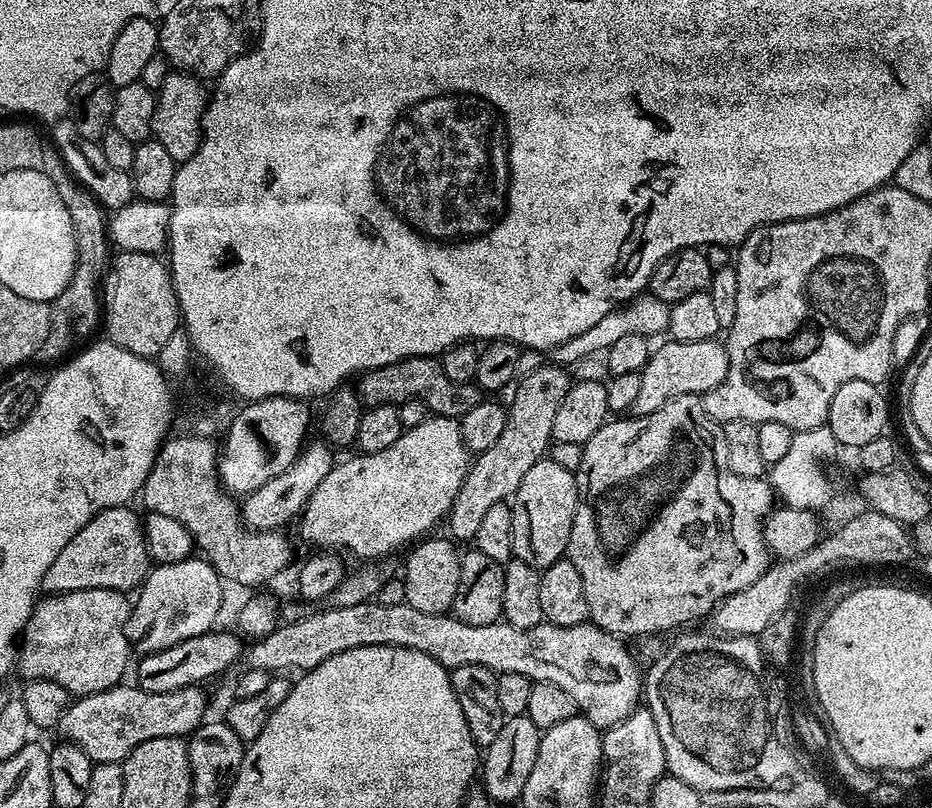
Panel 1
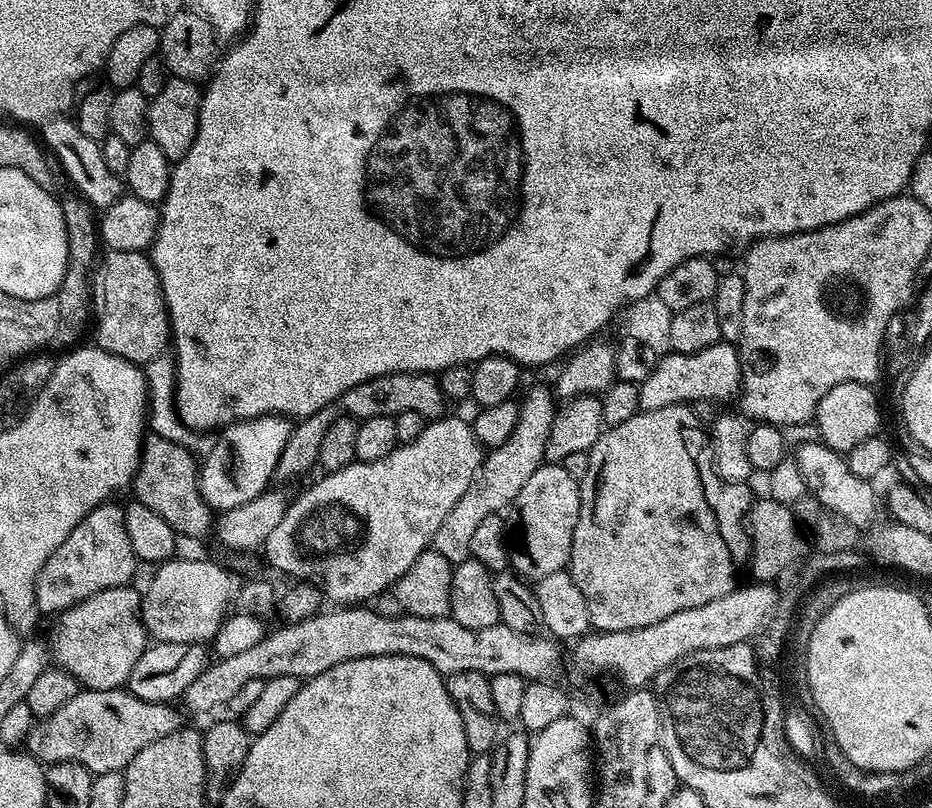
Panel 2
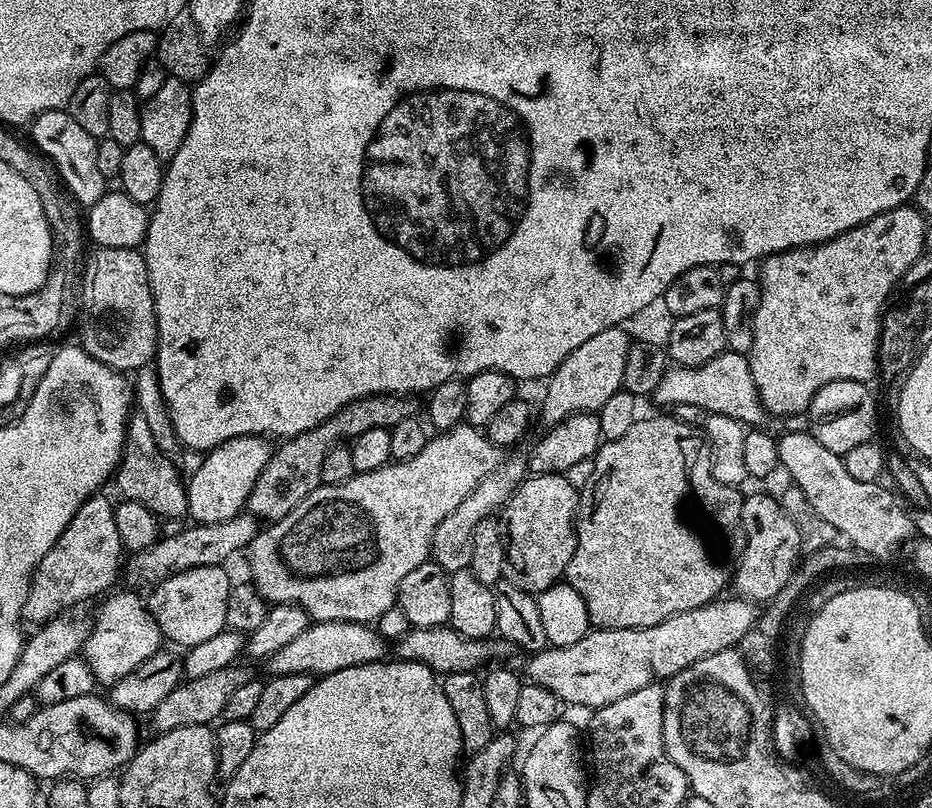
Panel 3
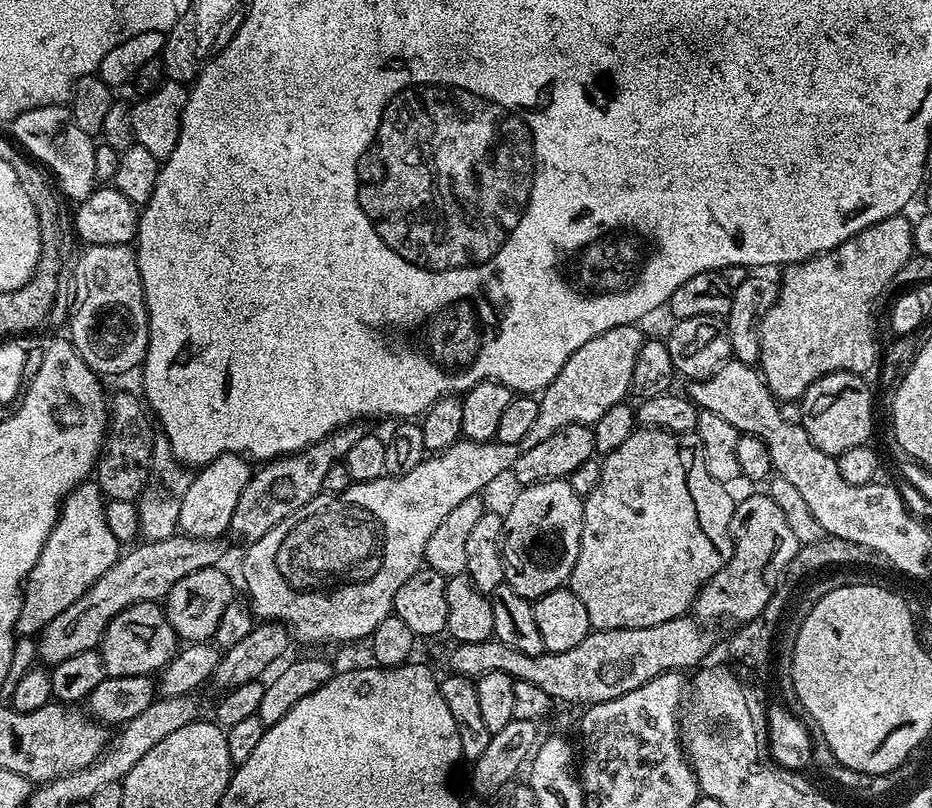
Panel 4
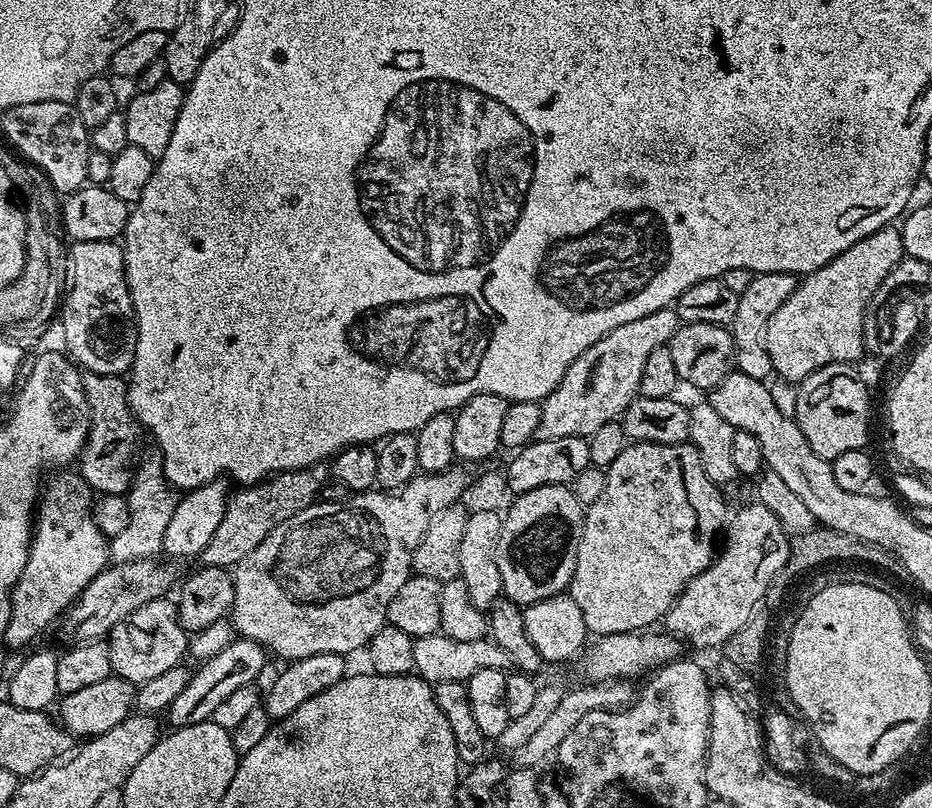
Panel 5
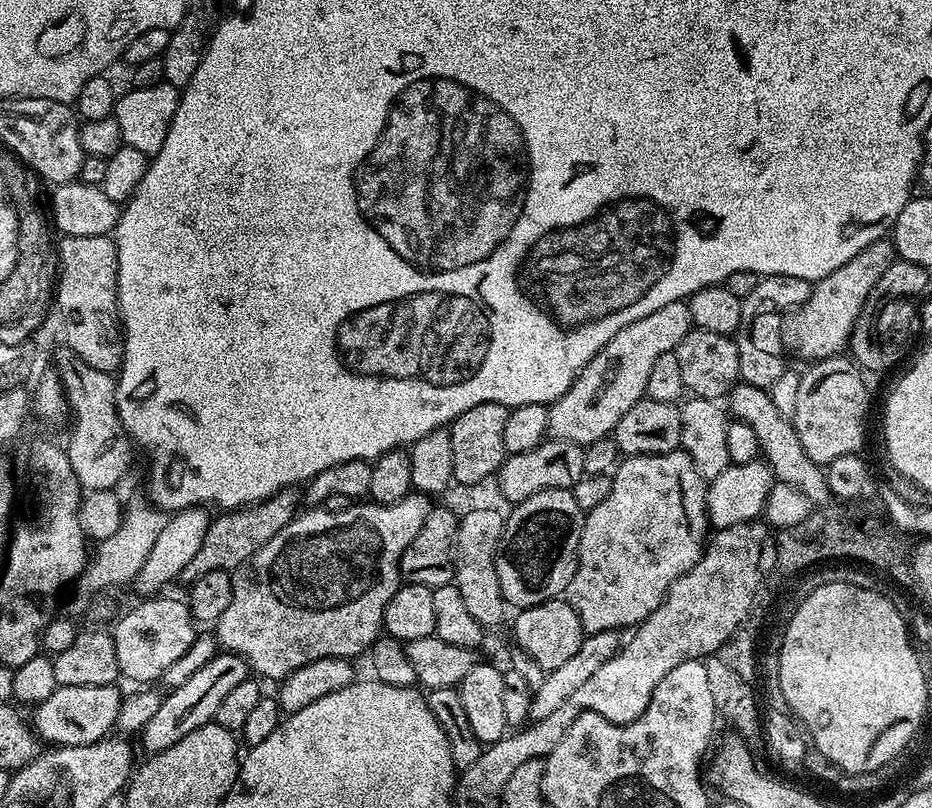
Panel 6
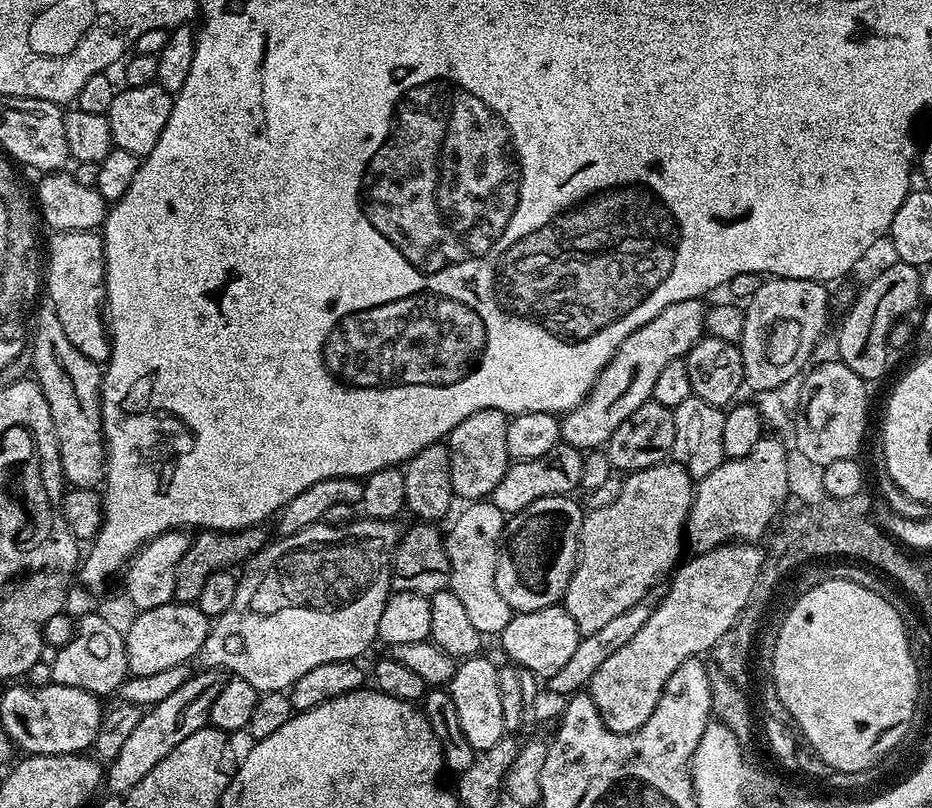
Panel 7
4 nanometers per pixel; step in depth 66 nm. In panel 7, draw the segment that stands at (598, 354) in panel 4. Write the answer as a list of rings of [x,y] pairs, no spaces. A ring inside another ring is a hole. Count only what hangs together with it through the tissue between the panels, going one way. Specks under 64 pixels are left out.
[[[703,299],[683,300],[666,306],[646,326],[634,330],[618,346],[618,350],[606,362],[606,366],[596,375],[594,386],[577,408],[563,413],[560,421],[561,441],[581,450],[600,450],[607,445],[610,434],[638,410],[646,401],[652,399],[654,382],[658,373],[670,362],[687,356],[690,349],[705,335],[704,314],[706,304]]]

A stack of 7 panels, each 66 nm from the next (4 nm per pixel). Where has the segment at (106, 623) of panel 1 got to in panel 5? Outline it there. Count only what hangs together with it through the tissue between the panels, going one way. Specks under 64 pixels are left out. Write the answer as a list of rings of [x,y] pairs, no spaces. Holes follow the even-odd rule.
[[[161,598],[147,602],[130,613],[127,622],[114,625],[107,635],[112,671],[131,684],[142,685],[185,659],[189,651],[189,637],[189,633],[180,625],[180,616],[171,599]]]

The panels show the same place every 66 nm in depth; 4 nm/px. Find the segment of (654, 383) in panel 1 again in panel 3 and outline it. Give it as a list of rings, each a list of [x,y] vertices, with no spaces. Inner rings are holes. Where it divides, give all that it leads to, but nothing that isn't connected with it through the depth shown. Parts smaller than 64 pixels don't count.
[[[731,350],[710,358],[702,366],[670,366],[658,382],[654,400],[671,406],[698,406],[704,414],[726,414],[726,418],[734,418],[745,426],[760,426],[766,419],[760,395],[754,386],[754,374],[750,374],[748,356]]]

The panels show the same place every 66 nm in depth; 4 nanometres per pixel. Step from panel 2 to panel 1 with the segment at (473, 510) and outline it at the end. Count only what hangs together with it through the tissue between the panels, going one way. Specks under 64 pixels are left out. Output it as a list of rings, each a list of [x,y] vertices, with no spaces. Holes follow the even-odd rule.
[[[544,362],[532,373],[519,377],[516,384],[514,402],[506,408],[508,421],[498,437],[498,442],[490,446],[490,450],[479,453],[471,461],[470,467],[458,494],[452,503],[452,511],[446,517],[447,535],[453,541],[475,541],[478,526],[482,526],[482,514],[490,510],[490,506],[505,503],[515,496],[522,478],[538,461],[545,459],[550,445],[553,443],[554,414],[558,414],[558,406],[562,406],[562,398],[573,384],[573,377],[568,377],[569,369],[556,362]]]

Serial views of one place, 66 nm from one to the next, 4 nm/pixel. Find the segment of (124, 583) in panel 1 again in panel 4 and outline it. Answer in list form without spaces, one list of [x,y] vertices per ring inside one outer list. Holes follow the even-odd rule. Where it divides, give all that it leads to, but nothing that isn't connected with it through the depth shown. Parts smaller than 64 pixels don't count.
[[[92,478],[77,484],[76,489],[64,499],[60,506],[60,516],[50,530],[50,538],[46,538],[42,554],[38,554],[38,562],[34,562],[27,580],[22,585],[20,613],[16,619],[16,632],[19,635],[35,637],[39,634],[52,618],[57,618],[72,602],[77,602],[78,598],[120,559],[122,545],[118,538],[114,538],[110,526],[106,526],[105,503],[103,490]]]

